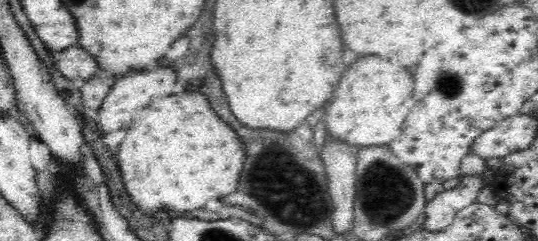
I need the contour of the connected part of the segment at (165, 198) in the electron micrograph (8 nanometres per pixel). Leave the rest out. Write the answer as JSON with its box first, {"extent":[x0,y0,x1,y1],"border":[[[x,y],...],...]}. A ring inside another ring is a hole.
{"extent":[117,92,245,210],"border":[[[197,92],[171,94],[135,114],[121,142],[117,162],[131,200],[149,210],[195,210],[211,198],[237,190],[245,144]]]}

